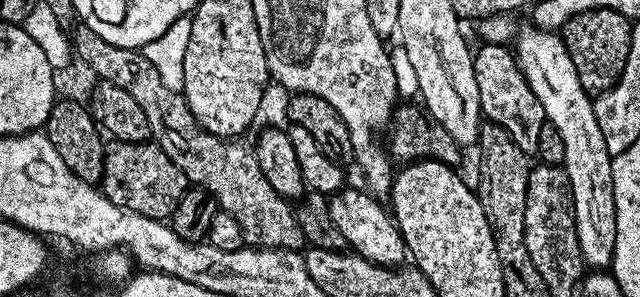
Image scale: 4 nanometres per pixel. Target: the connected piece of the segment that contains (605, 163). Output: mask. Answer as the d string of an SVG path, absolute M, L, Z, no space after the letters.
M529 29L517 36L516 54L522 67L524 77L536 93L540 105L544 105L544 113L549 126L554 126L556 134L562 138L561 166L568 173L568 181L572 185L572 201L576 217L576 237L580 237L580 253L583 264L590 269L606 269L614 262L616 249L616 197L612 189L612 156L608 153L608 145L604 145L604 133L600 133L600 123L596 121L594 99L591 92L580 85L580 77L576 73L576 65L572 65L572 57L568 53L566 43L561 34L541 29Z

